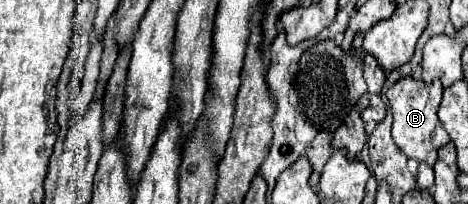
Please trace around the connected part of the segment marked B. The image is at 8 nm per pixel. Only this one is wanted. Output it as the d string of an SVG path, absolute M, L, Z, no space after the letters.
M401 78L387 90L387 100L393 112L393 140L407 158L415 158L433 166L437 162L437 150L449 142L449 134L437 118L437 108L441 104L443 86L439 80L425 84L415 78Z

